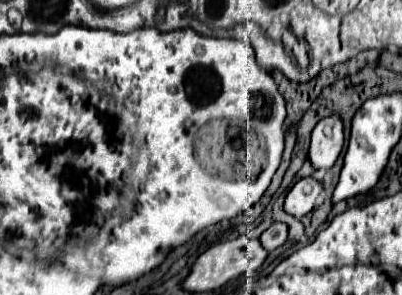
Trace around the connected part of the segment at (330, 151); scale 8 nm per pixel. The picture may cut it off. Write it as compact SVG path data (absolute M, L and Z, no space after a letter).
M339 115L325 117L317 123L311 135L311 149L309 159L315 169L331 169L337 161L345 143L343 121Z

